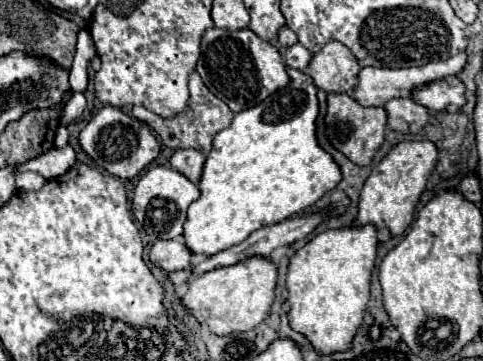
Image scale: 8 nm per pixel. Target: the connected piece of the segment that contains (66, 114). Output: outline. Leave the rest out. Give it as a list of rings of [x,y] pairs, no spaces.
[[[73,92],[71,100],[65,104],[65,108],[61,112],[61,124],[69,124],[75,118],[79,118],[83,114],[83,110],[85,110],[85,104],[87,104],[85,96],[81,92]]]

